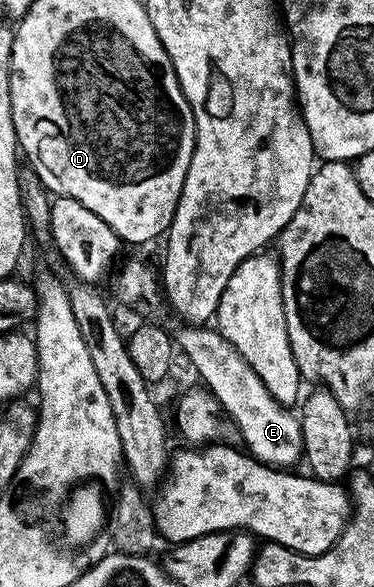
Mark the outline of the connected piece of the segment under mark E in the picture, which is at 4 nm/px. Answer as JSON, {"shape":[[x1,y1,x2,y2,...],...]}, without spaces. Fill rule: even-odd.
{"shape":[[183,326,180,332,174,333,173,340,177,345,178,351,183,352,191,359,193,367,199,371,199,376,204,380,206,391,210,392,216,400,219,401,219,407,224,413,231,415,239,432,243,435,246,451,255,459,260,460,262,464,269,464,272,468,290,469,291,464,300,463,301,457,304,455,302,426,300,417,296,415,290,407,278,404,273,398,273,394,269,394,269,390,265,390,265,382,261,382,261,378,257,378,257,374,253,374,253,366,249,366,249,362,245,362,245,358,241,358,241,354,237,354,237,350,231,343,223,337,214,327,211,326]]}

